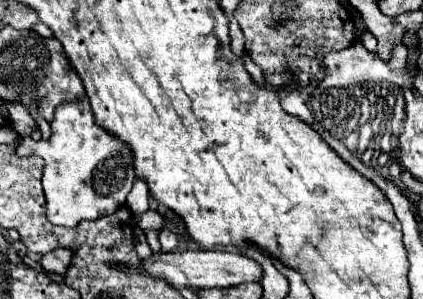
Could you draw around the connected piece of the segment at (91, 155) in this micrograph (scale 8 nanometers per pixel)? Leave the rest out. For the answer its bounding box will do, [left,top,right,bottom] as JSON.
[17,98,135,226]

